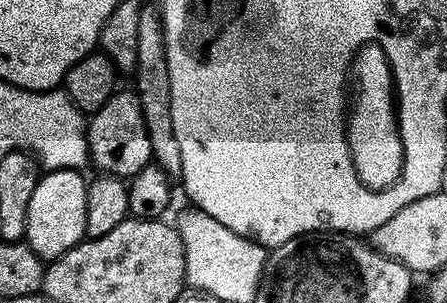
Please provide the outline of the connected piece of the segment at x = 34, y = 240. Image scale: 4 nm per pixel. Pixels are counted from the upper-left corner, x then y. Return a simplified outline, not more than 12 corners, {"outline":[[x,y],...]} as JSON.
{"outline":[[43,172],[25,244],[55,261],[86,237],[87,178]]}

